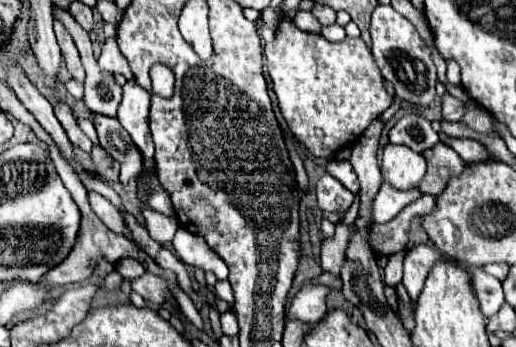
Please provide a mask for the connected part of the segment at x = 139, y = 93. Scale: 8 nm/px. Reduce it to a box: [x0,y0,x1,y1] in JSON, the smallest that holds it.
[118,79,154,167]

